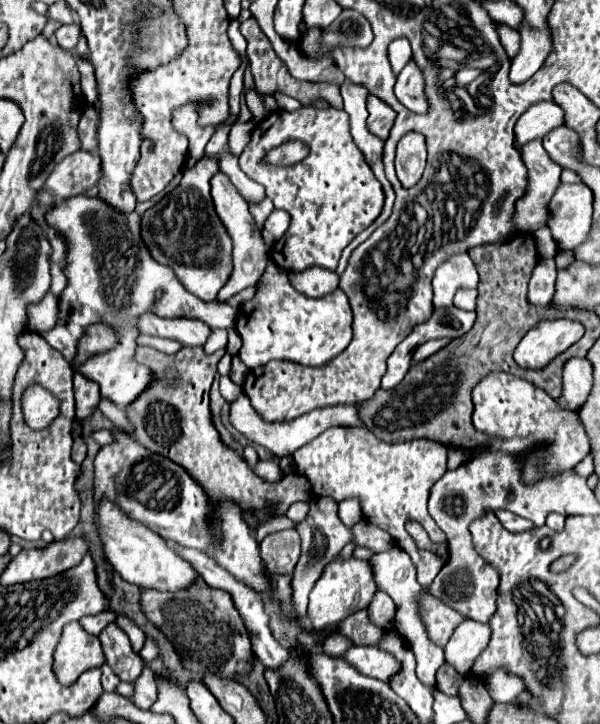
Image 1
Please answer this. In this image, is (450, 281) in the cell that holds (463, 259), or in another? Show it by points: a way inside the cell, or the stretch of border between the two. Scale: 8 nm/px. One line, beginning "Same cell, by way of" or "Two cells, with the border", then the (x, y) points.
Same cell, by way of (462, 272)

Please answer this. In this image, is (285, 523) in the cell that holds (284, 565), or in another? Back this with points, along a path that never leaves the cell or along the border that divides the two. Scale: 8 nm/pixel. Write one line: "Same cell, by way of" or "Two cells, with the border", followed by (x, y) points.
Two cells, with the border (259, 544), (268, 534), (295, 529)

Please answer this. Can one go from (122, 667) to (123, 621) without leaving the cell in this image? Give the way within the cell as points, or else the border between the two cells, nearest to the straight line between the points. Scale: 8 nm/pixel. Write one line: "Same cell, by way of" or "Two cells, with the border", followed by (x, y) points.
Two cells, with the border (115, 623), (128, 634), (132, 648), (138, 653)

